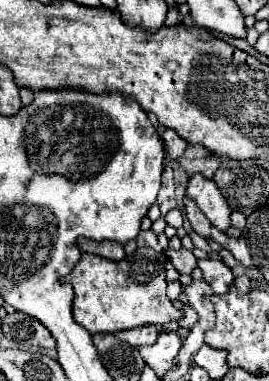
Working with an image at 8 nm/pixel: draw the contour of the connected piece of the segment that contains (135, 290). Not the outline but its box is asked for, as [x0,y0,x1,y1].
[65,248,181,334]

